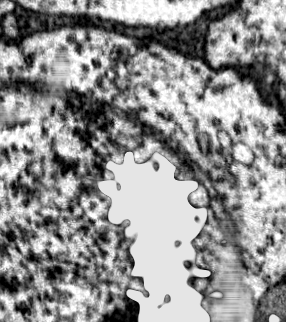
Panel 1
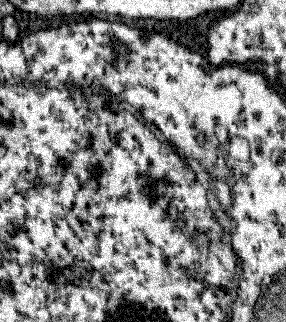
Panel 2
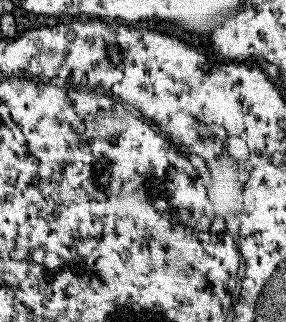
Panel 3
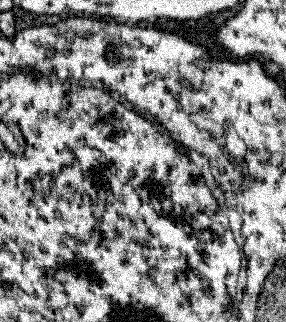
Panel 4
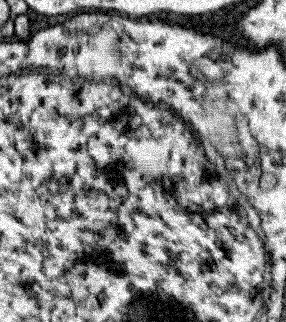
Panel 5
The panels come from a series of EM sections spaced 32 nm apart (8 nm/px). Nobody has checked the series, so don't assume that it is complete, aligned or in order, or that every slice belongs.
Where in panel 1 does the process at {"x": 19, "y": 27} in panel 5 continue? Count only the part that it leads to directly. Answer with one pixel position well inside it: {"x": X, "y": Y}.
{"x": 12, "y": 32}

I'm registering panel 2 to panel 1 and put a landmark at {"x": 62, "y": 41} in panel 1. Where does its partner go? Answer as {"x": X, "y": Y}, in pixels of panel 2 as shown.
{"x": 64, "y": 41}

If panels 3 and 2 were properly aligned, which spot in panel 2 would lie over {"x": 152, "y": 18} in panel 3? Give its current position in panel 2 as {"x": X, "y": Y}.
{"x": 153, "y": 17}

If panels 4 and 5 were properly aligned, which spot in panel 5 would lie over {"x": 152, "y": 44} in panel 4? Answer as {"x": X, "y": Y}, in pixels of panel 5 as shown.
{"x": 159, "y": 39}

